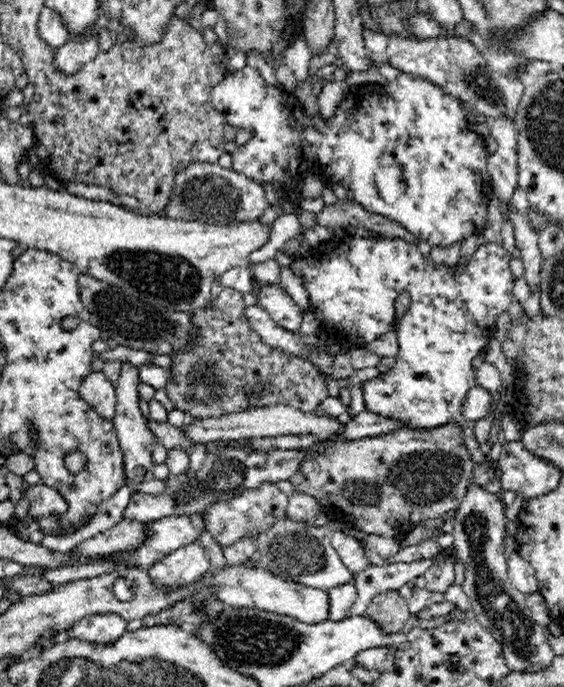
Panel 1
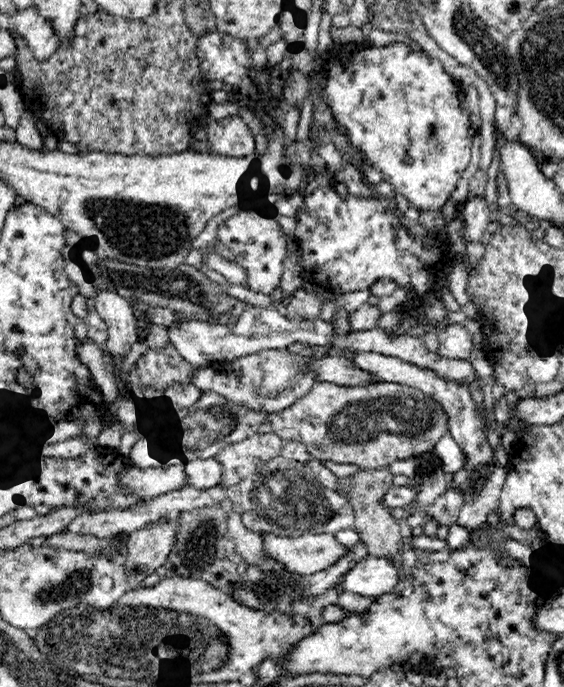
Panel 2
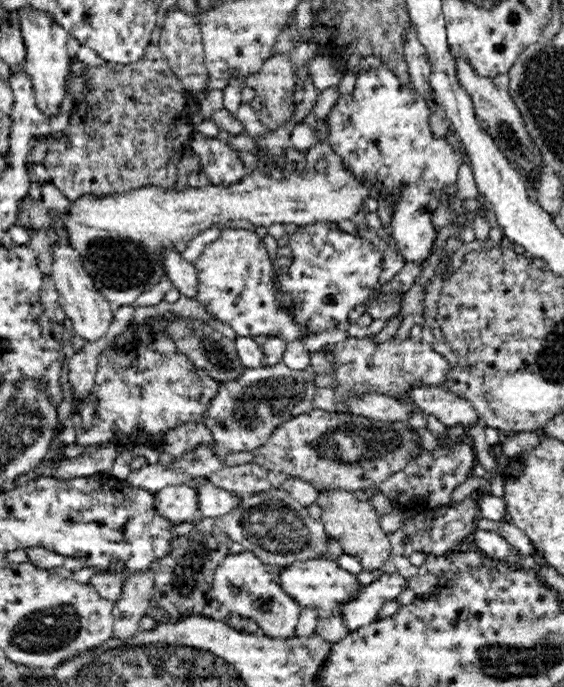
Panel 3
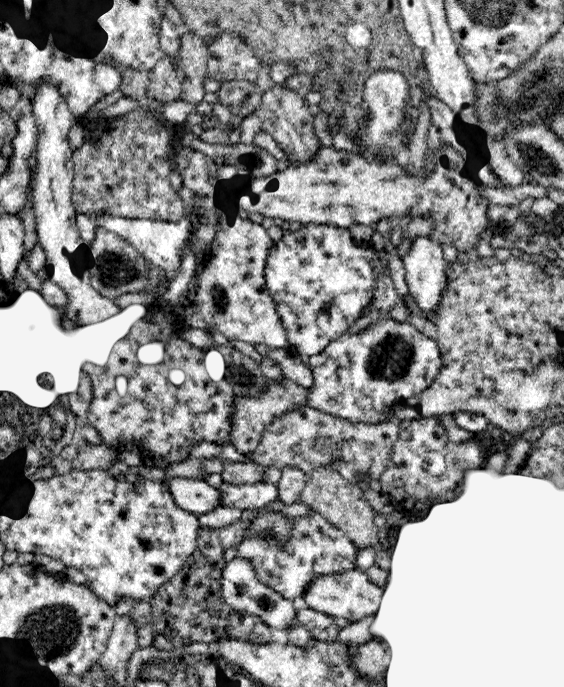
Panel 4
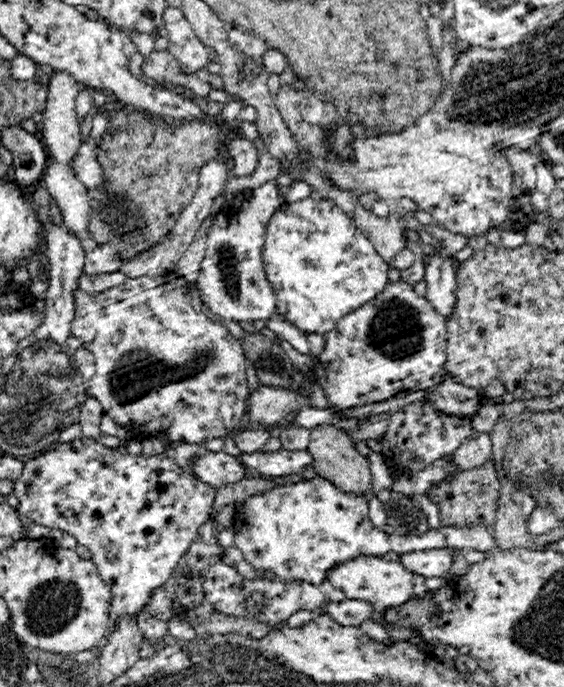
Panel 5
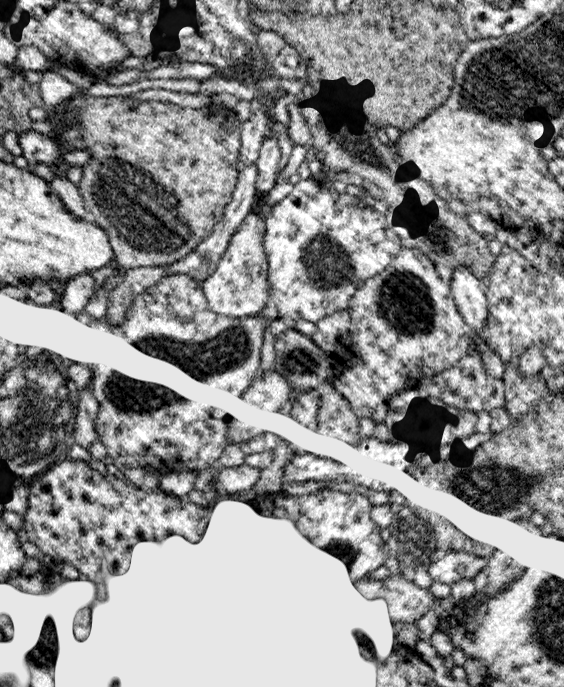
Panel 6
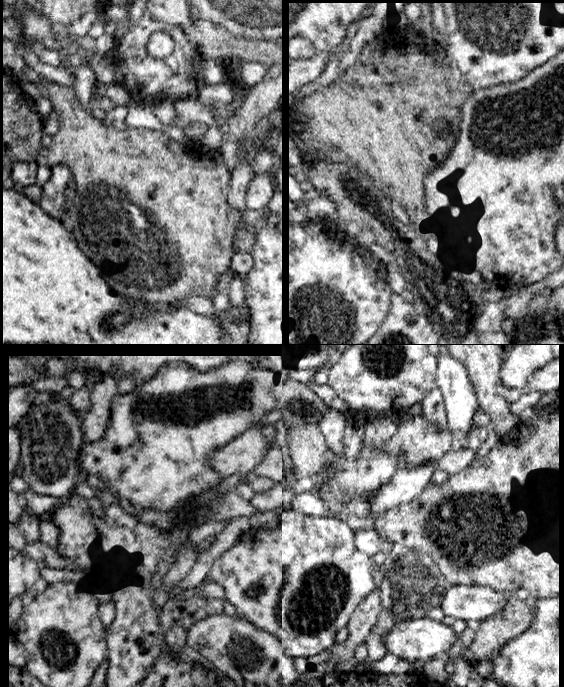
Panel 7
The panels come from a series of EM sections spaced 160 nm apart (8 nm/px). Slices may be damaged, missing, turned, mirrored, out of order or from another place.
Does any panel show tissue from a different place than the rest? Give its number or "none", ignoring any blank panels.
none

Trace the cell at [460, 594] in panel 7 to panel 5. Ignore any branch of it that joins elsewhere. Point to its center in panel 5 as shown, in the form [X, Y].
[432, 564]

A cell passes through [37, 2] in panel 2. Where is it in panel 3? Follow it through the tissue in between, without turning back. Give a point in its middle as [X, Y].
[48, 63]

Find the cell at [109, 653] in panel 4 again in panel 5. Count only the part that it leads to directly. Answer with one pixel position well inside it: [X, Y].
[120, 652]

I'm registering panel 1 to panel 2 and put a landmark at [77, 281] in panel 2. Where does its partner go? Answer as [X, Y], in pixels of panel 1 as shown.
[92, 328]

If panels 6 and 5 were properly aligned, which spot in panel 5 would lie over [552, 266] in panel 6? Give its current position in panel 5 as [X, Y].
[532, 287]

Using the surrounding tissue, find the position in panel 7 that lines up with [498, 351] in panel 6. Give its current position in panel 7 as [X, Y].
[466, 390]

